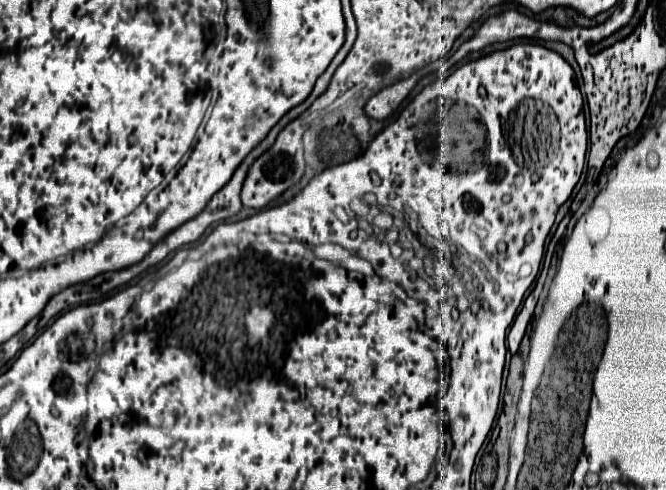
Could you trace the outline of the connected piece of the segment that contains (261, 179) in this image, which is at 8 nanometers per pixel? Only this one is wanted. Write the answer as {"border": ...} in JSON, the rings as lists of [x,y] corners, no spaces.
{"border":[[[293,119],[291,123],[287,123],[281,133],[277,135],[275,143],[253,161],[253,165],[247,171],[247,177],[243,181],[241,187],[241,203],[243,207],[253,207],[253,209],[263,209],[269,201],[277,199],[285,189],[289,189],[291,185],[295,185],[301,177],[303,177],[303,169],[305,169],[305,161],[303,161],[303,145],[301,145],[301,135],[305,129],[297,129],[297,125],[301,125],[301,121]]]}

